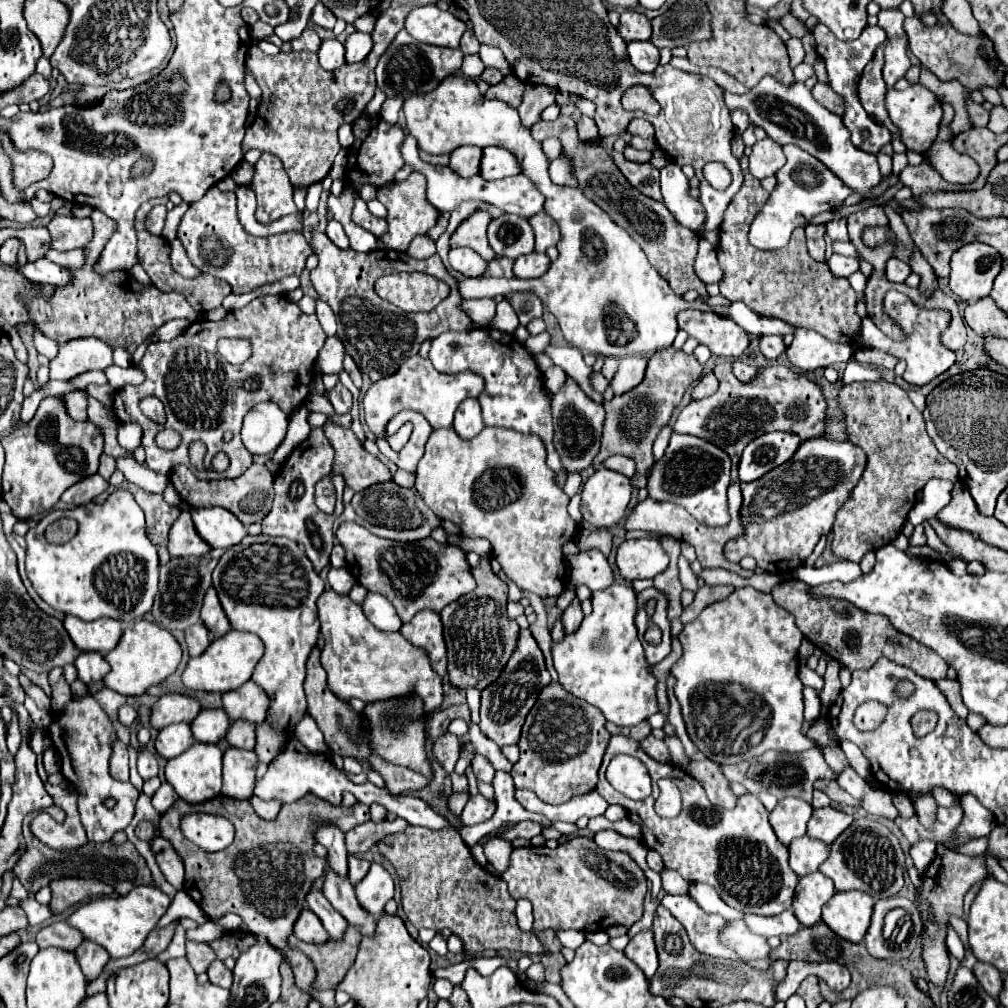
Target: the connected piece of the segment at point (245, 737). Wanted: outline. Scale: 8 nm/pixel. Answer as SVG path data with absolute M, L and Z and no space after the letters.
M235 720L227 732L227 744L235 748L247 748L253 750L255 746L255 724L247 720Z

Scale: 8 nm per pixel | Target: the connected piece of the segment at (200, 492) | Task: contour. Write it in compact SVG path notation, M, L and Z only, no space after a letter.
M251 464L249 470L245 470L239 478L233 480L199 480L187 466L175 466L171 468L169 476L173 488L181 496L183 502L189 506L223 506L229 512L233 512L245 526L253 522L261 522L273 504L273 474L263 464Z

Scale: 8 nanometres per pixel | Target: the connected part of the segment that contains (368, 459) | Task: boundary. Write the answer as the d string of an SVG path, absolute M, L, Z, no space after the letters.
M331 418L325 422L323 430L335 448L335 472L341 472L345 484L355 492L361 492L377 482L389 482L393 478L389 468L379 458L369 454L351 430L337 426Z

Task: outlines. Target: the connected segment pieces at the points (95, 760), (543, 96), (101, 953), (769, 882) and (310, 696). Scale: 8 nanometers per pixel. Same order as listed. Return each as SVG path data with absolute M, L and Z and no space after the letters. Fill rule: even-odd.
M93 696L83 698L71 698L63 712L59 716L53 716L51 724L47 726L47 734L55 746L55 750L67 750L69 762L63 762L67 768L65 780L73 786L79 798L79 814L81 824L87 832L87 838L91 842L107 842L115 836L115 832L125 830L135 814L135 802L137 802L137 788L131 782L119 782L109 776L109 758L111 758L111 746L117 740L117 732L105 710L97 704ZM107 798L113 798L117 804L113 808L107 808L103 802Z
M527 84L527 92L523 96L523 102L517 108L519 118L523 120L525 128L531 128L539 120L541 112L555 102L555 94L557 94L555 88L549 88L543 84Z
M83 940L83 944L75 950L77 960L81 964L81 970L85 974L85 978L91 982L95 980L95 976L99 976L109 960L109 954L105 948L101 948L99 944L93 944L91 940Z
M615 734L609 740L609 746L603 756L603 764L598 772L598 783L595 790L609 802L609 804L619 804L627 810L633 822L643 826L643 840L651 850L657 850L665 862L667 868L677 870L687 882L707 882L715 886L717 894L725 904L731 908L737 908L745 914L761 914L761 916L775 916L791 908L793 902L793 892L797 886L799 876L789 868L789 850L783 846L771 824L769 824L769 812L765 806L759 802L757 796L745 794L737 800L737 806L733 810L725 810L719 806L713 806L707 796L703 786L685 774L683 768L667 762L659 764L639 748L639 742L635 742L629 736ZM615 754L631 754L639 758L647 768L653 778L653 794L645 800L631 800L607 782L605 777L607 764L611 756ZM659 778L671 778L681 794L683 794L683 812L673 818L661 818L657 816L653 804L657 800L657 780Z
M315 648L309 656L309 662L307 662L307 678L305 678L305 696L307 696L307 710L309 714L315 718L319 730L323 732L325 736L325 744L339 756L353 756L353 758L369 758L369 748L361 736L361 728L359 728L359 714L355 710L351 710L345 702L341 702L339 698L335 698L335 694L331 694L331 690L327 688L327 676L325 676L325 670L319 662L321 658L321 652L319 648Z

